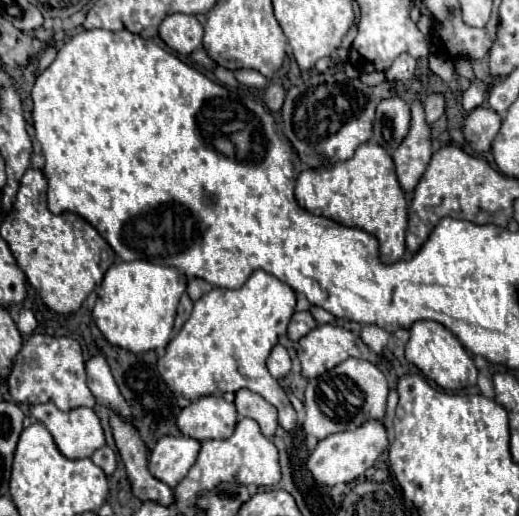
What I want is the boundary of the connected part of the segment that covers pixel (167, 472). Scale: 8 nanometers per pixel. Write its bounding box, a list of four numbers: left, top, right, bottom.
[149,437,201,489]

